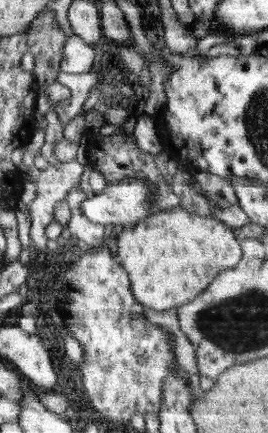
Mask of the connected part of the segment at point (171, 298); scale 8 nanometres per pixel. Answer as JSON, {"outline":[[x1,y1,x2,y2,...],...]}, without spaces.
{"outline":[[183,207,155,211,147,219,126,227,117,237,116,255,129,274,132,292,140,304,154,311,179,309,190,304,216,280,221,272,236,268,244,258,241,236,218,218,203,216,185,210]]}

